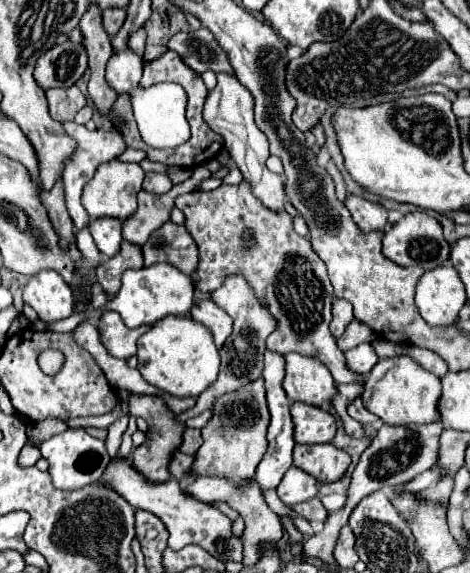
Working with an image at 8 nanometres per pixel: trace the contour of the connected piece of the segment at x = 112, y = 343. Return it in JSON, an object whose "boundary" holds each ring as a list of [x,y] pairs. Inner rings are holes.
{"boundary":[[[105,311],[99,321],[99,333],[101,333],[101,343],[107,347],[107,351],[117,357],[117,359],[129,359],[131,355],[137,353],[137,339],[141,333],[147,333],[149,327],[139,327],[139,329],[129,329],[125,327],[121,315],[117,311]]]}

